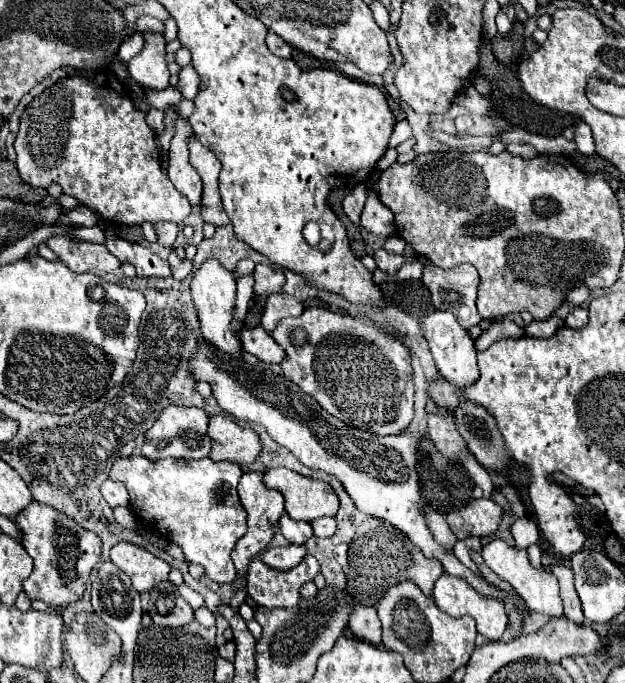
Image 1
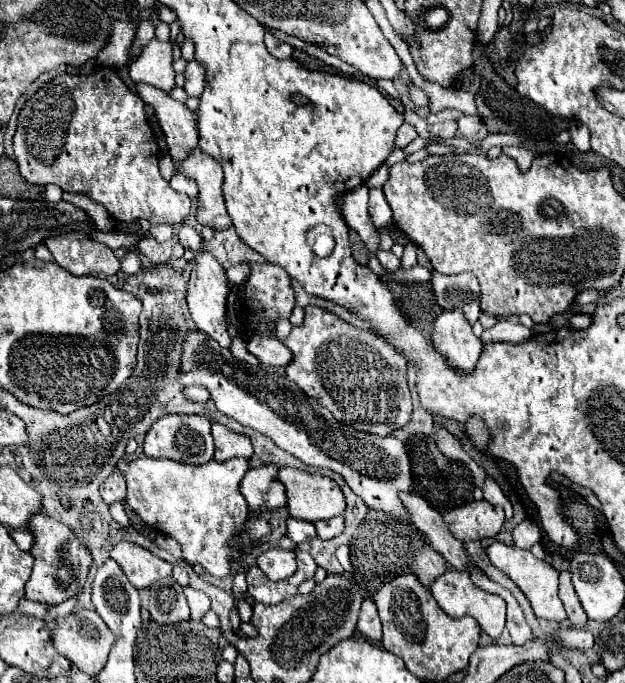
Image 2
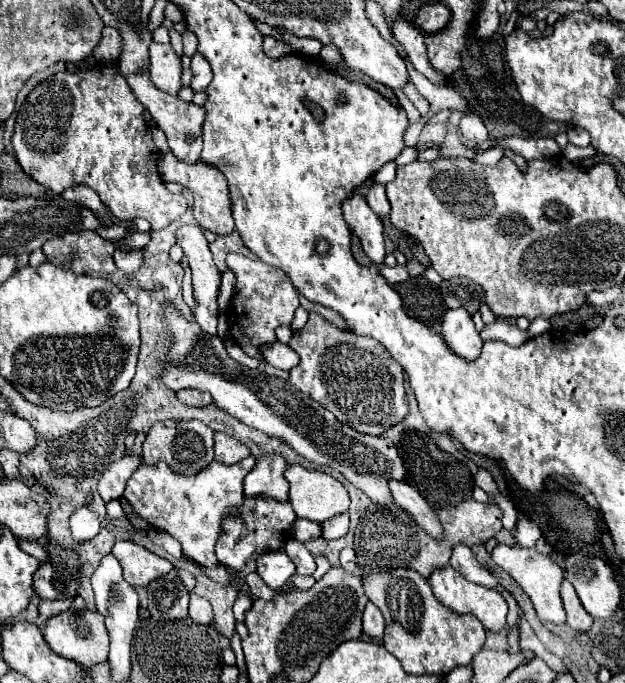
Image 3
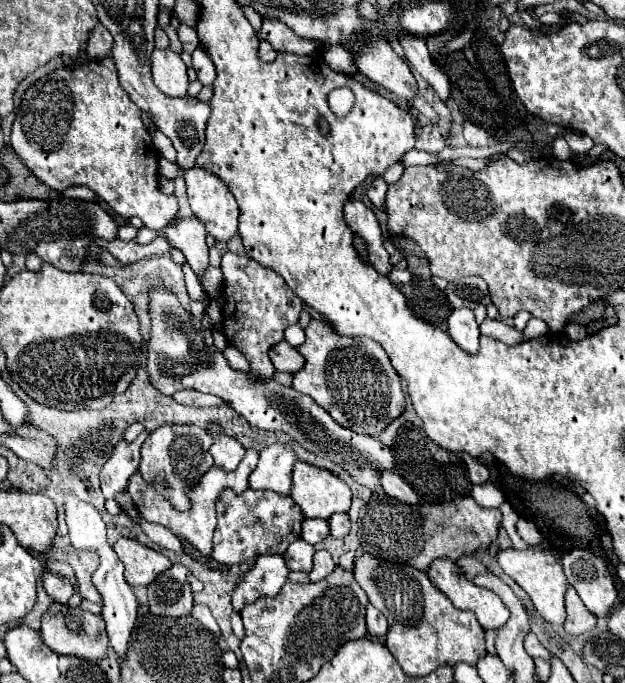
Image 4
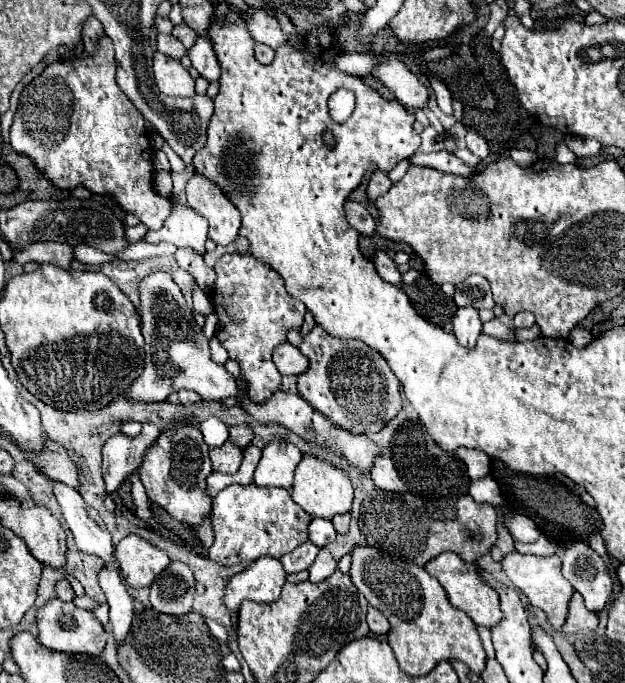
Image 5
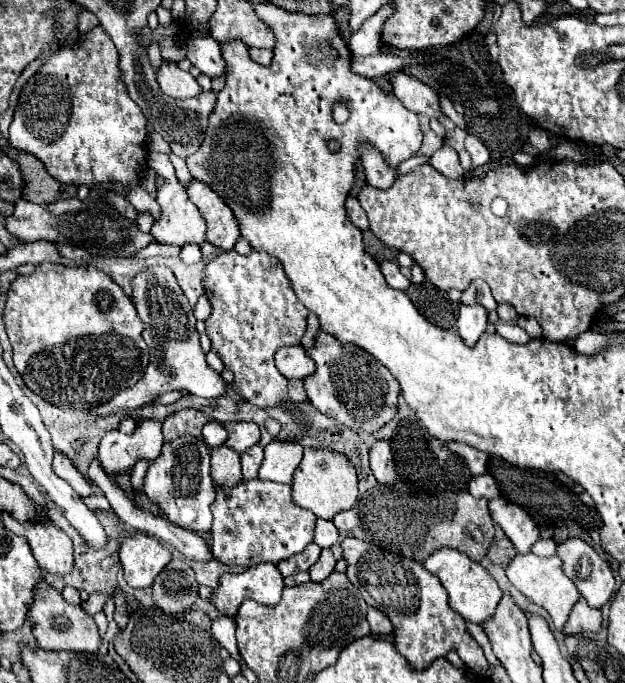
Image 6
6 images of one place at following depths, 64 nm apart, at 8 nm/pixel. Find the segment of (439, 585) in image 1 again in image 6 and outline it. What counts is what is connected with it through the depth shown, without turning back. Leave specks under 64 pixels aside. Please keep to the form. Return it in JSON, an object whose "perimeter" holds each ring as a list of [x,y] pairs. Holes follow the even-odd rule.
{"perimeter":[[[440,548],[430,558],[424,560],[424,568],[430,574],[436,574],[440,578],[442,586],[448,592],[450,608],[460,612],[468,622],[484,624],[488,618],[494,616],[496,606],[498,606],[498,602],[502,598],[502,590],[498,588],[496,580],[486,572],[486,568],[482,568],[478,562],[468,560],[466,554],[456,552],[452,548]]]}

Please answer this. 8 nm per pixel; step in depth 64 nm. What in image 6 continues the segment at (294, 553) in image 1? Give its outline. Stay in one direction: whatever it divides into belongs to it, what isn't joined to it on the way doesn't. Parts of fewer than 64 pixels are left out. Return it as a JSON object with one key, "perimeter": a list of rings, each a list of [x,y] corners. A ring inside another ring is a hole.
{"perimeter":[[[258,564],[256,568],[248,568],[240,574],[224,574],[220,578],[220,586],[214,590],[214,604],[224,616],[236,616],[240,604],[248,598],[264,606],[276,606],[280,602],[282,588],[284,588],[284,578],[280,576],[276,564]]]}

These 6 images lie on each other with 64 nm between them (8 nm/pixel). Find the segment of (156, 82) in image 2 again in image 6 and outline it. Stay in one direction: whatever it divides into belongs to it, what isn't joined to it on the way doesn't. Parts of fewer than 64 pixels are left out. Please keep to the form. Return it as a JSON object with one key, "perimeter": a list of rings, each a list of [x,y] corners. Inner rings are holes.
{"perimeter":[[[162,60],[158,68],[158,84],[160,90],[170,98],[194,98],[202,92],[202,88],[190,72],[180,70],[176,62],[168,60]]]}

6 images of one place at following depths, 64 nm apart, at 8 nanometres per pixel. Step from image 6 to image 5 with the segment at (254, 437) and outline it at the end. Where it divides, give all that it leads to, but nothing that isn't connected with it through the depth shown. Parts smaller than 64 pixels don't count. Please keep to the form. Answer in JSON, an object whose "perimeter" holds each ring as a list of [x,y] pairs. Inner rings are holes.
{"perimeter":[[[246,424],[236,426],[236,428],[230,428],[230,440],[232,440],[236,446],[246,448],[246,446],[250,444],[250,440],[252,440],[252,430],[250,430]]]}

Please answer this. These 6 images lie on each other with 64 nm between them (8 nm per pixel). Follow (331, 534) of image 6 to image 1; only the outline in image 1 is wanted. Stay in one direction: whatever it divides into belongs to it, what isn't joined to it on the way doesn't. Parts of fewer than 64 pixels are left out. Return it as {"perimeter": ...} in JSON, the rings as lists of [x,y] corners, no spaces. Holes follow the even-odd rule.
{"perimeter":[[[288,514],[280,516],[280,532],[290,544],[306,544],[312,538],[312,526],[308,522],[296,522]]]}

